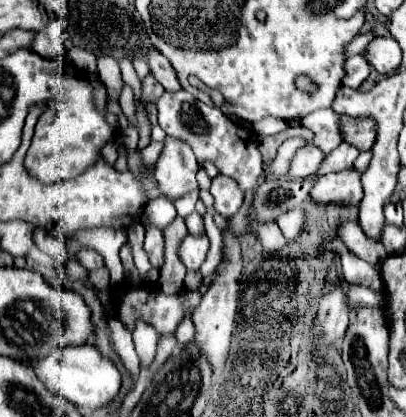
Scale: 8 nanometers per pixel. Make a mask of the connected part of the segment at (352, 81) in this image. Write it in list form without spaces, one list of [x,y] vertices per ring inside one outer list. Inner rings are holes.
[[[357,53],[357,55],[353,55],[353,57],[347,59],[345,71],[347,71],[347,75],[345,75],[345,79],[343,79],[343,85],[345,85],[345,87],[351,87],[351,89],[359,89],[361,83],[363,83],[363,81],[369,77],[369,73],[371,73],[371,65],[367,63],[367,59],[365,59],[363,53]]]

